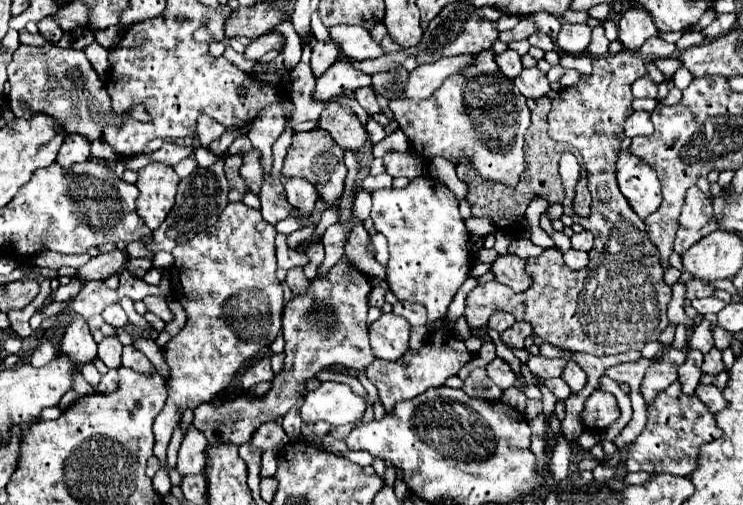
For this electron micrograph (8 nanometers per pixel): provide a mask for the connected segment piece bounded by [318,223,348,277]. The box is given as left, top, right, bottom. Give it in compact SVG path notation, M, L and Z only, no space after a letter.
M334 223L326 229L322 241L324 241L324 249L326 249L326 257L324 261L320 263L318 267L318 277L326 277L330 273L330 269L342 259L344 255L344 243L346 243L346 231L348 227L340 225L340 223Z

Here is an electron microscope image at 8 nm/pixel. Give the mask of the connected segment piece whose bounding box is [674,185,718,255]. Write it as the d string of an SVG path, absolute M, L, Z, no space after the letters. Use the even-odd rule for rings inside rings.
M696 185L686 191L686 201L678 223L680 227L676 231L674 241L674 251L678 255L684 255L688 247L692 247L696 241L718 229L712 213L712 203Z

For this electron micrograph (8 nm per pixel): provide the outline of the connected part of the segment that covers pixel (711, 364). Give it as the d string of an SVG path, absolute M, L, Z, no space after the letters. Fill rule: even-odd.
M714 347L710 349L706 355L704 355L704 363L702 363L702 373L710 373L710 375L718 375L722 373L724 369L724 363L722 363L722 353Z

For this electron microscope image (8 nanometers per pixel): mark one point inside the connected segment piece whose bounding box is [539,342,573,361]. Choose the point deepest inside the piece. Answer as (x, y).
(547, 350)

